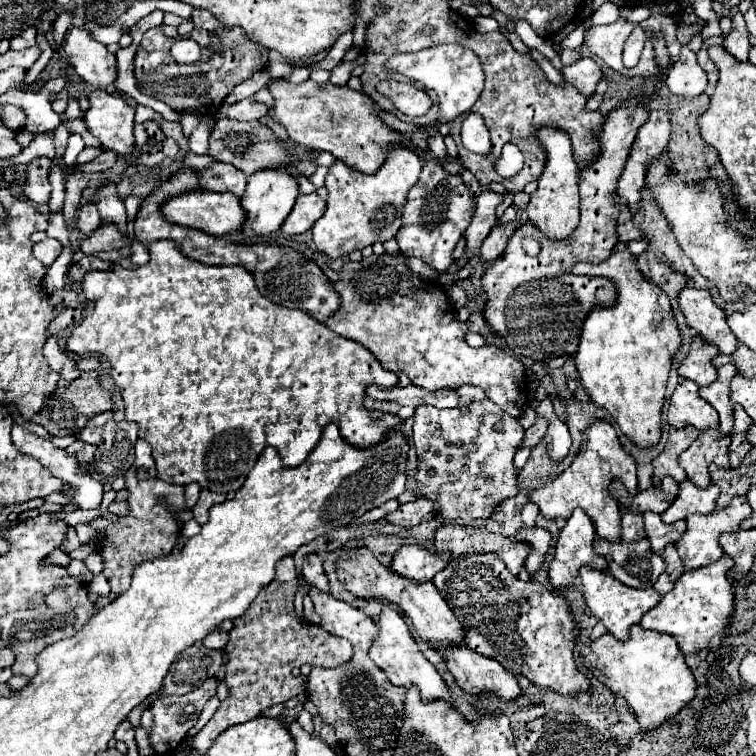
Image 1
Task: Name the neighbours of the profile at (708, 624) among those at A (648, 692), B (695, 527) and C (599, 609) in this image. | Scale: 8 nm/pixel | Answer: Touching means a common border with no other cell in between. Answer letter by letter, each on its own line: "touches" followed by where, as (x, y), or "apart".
A: touches (664, 632)
B: touches (706, 565)
C: touches (650, 609)

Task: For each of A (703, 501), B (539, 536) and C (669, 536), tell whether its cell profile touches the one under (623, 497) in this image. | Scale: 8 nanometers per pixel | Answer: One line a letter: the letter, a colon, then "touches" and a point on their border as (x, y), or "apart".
A: touches (673, 500)
B: apart
C: touches (652, 512)

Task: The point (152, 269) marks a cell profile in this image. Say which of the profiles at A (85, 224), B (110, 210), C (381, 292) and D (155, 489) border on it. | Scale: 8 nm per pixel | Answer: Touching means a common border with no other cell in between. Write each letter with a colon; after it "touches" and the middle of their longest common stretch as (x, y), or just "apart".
A: apart
B: apart
C: touches (362, 346)
D: touches (155, 465)

